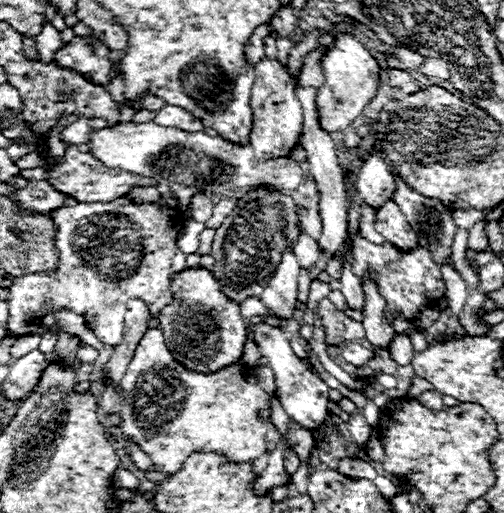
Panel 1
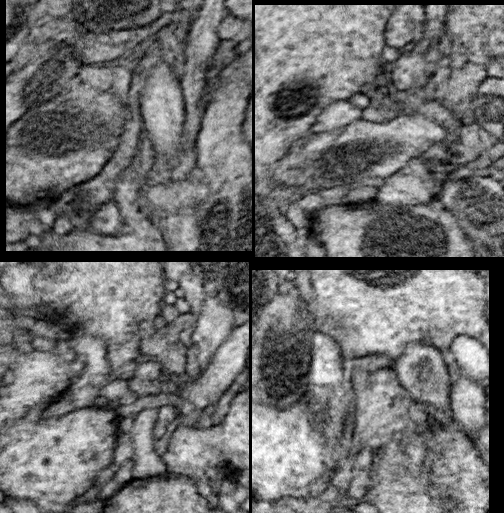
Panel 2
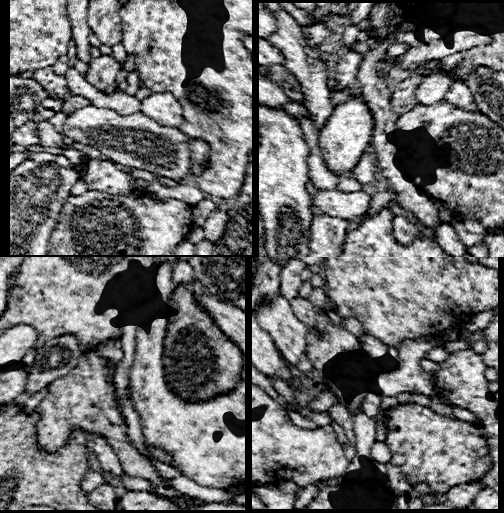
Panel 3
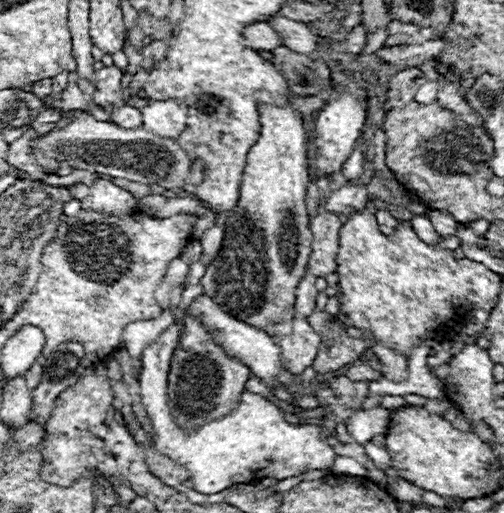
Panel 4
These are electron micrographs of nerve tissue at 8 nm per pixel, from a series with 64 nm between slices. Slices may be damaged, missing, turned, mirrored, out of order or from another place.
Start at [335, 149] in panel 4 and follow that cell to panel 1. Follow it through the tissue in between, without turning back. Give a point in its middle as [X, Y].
[350, 70]

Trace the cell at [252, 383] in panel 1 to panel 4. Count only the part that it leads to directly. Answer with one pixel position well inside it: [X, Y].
[235, 448]

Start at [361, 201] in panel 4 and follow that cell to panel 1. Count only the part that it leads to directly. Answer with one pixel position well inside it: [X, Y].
[193, 163]

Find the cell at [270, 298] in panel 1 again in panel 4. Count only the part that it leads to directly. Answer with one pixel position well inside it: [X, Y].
[299, 349]

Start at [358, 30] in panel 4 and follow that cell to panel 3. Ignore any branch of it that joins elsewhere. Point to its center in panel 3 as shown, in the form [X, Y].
[348, 68]

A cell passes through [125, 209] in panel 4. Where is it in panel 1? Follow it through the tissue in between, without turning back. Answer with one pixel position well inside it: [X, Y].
[80, 175]

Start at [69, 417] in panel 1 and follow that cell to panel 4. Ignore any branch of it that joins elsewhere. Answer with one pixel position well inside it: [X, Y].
[27, 504]

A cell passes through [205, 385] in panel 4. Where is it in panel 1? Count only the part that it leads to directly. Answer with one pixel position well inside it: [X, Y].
[204, 332]

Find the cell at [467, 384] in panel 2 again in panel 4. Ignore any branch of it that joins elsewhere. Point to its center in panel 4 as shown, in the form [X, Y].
[17, 404]

